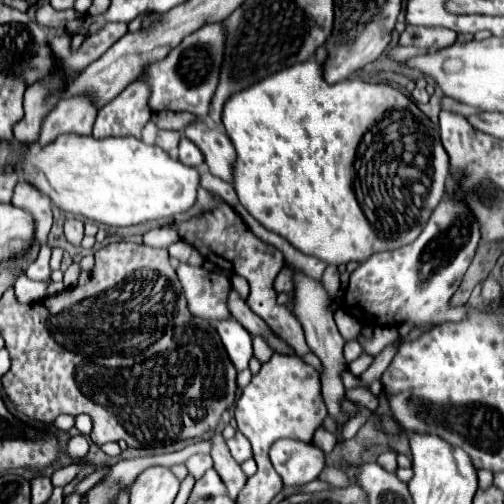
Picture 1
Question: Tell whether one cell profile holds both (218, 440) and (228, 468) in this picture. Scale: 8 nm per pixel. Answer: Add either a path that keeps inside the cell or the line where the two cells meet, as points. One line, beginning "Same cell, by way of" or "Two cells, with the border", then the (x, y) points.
Same cell, by way of (216, 454)

